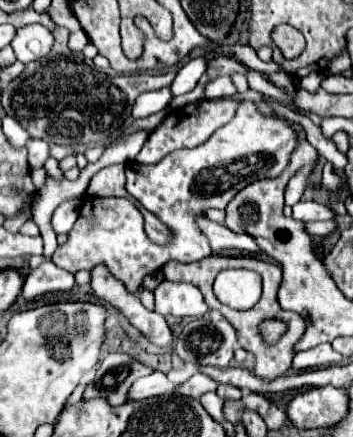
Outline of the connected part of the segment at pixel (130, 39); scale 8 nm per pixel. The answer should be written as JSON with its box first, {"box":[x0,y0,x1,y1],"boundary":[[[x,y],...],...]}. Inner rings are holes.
{"box":[122,32,144,58],"boundary":[[[122,32],[122,48],[124,48],[124,54],[128,58],[138,58],[140,52],[142,52],[142,42],[144,42],[144,36],[142,32]]]}

